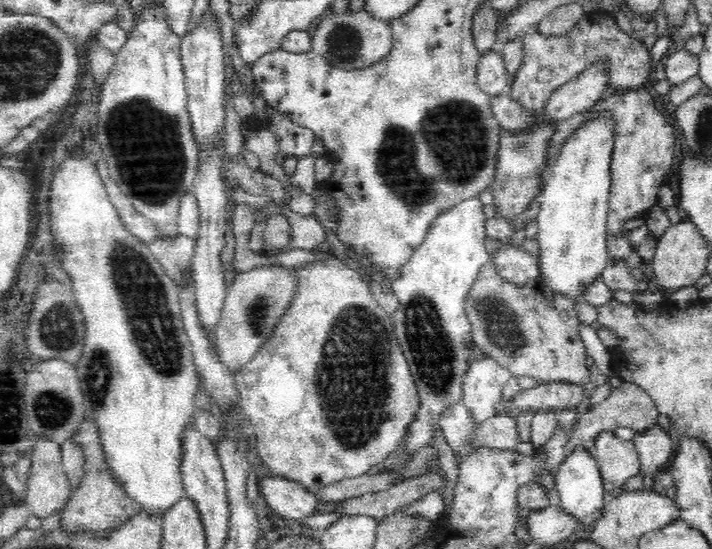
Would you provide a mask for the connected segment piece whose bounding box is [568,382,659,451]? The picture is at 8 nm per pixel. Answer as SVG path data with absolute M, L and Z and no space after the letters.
M623 382L618 388L612 389L607 399L597 405L590 406L587 413L577 417L577 423L570 431L568 451L595 440L604 431L613 432L616 426L630 427L636 433L646 431L650 426L657 424L658 414L659 410L656 408L653 398L643 388L634 383Z

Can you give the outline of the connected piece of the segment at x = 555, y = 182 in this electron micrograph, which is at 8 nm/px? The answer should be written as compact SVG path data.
M608 113L578 125L548 168L546 184L538 196L539 276L557 292L565 293L574 305L583 301L584 288L594 284L609 265L606 234L615 140L616 122Z

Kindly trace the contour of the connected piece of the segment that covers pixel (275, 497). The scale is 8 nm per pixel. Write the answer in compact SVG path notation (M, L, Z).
M259 473L258 487L268 505L282 518L302 520L318 514L318 495L302 484L282 477L266 477Z

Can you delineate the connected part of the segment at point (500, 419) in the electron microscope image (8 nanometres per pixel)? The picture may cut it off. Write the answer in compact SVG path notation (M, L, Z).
M498 414L480 423L471 440L473 446L510 451L514 451L521 442L515 418Z

